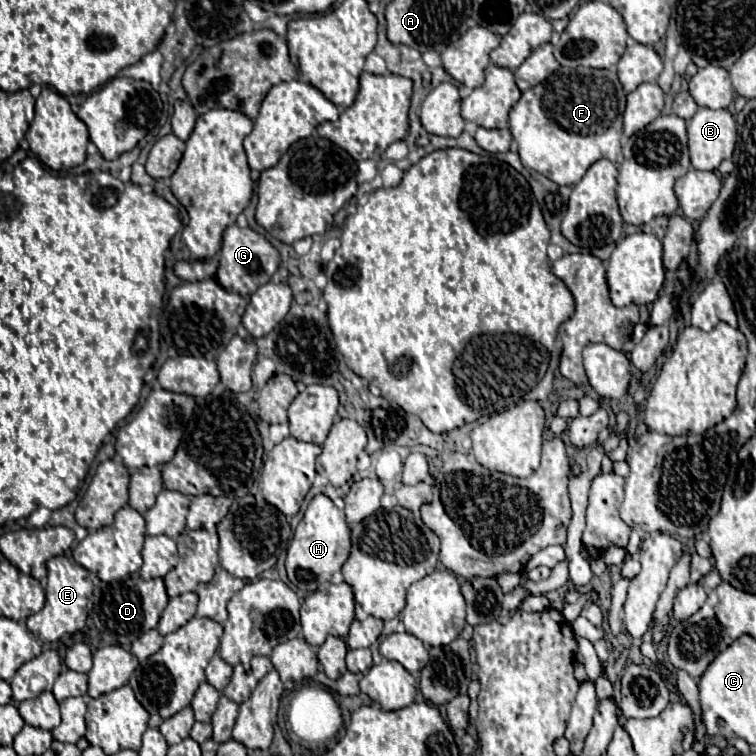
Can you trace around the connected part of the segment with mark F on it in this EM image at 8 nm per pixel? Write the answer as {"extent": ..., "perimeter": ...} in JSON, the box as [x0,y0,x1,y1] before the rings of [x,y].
{"extent":[510,68,626,186],"perimeter":[[[560,68],[550,74],[544,82],[522,92],[520,100],[510,108],[510,132],[518,144],[518,154],[524,166],[544,174],[556,184],[574,186],[582,180],[586,170],[600,158],[608,158],[614,164],[622,162],[622,110],[626,94],[614,70],[592,70],[592,68]]]}

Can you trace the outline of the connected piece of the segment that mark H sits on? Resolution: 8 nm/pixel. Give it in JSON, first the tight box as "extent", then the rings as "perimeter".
{"extent":[286,494,350,592],"perimeter":[[[324,494],[314,496],[304,512],[304,518],[296,526],[294,538],[288,546],[286,554],[288,580],[304,592],[314,592],[322,584],[330,582],[332,574],[342,568],[348,556],[350,556],[350,528],[346,524],[344,512],[338,510],[328,496]]]}

